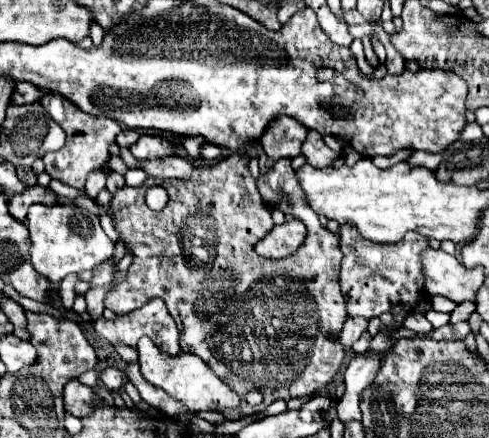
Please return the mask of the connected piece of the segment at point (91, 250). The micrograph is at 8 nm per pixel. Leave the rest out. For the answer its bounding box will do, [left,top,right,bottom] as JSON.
[27,205,115,283]

